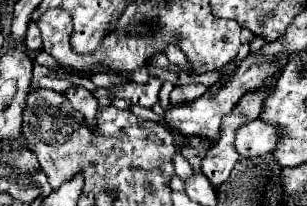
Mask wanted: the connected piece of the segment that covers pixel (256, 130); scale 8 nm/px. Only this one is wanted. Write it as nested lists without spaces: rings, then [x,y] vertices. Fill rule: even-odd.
[[[260,118],[240,126],[240,130],[236,134],[236,150],[244,158],[268,154],[276,148],[278,142],[280,142],[280,128],[274,124],[268,124],[264,120],[260,122]]]

